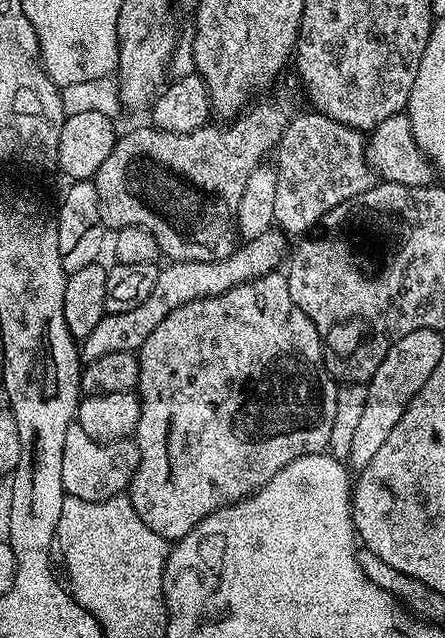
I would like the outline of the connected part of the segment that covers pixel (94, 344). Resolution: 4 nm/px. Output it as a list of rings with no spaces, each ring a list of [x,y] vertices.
[[[270,228],[267,232],[263,232],[263,236],[255,236],[254,238],[242,241],[237,249],[231,252],[231,256],[227,256],[223,260],[170,261],[168,264],[165,264],[169,266],[162,265],[157,271],[155,288],[151,288],[151,292],[148,294],[147,300],[143,300],[143,304],[130,308],[128,312],[105,314],[103,320],[99,320],[98,326],[91,331],[91,336],[87,336],[80,343],[79,353],[82,359],[85,362],[91,362],[99,356],[107,356],[107,352],[140,351],[142,344],[147,340],[147,336],[151,336],[151,332],[155,332],[155,328],[159,324],[163,324],[163,320],[167,320],[167,316],[171,316],[171,312],[175,312],[175,308],[183,308],[183,304],[187,304],[188,302],[217,296],[223,292],[227,292],[231,288],[235,288],[239,284],[274,273],[280,267],[277,265],[281,261],[281,265],[286,261],[287,246],[285,250],[285,240],[287,240],[286,235],[280,229]]]

